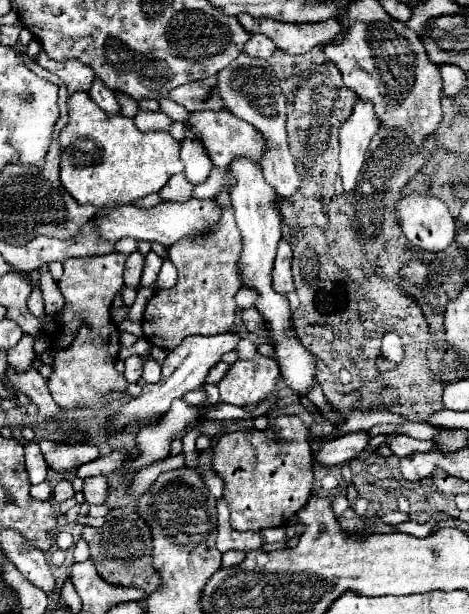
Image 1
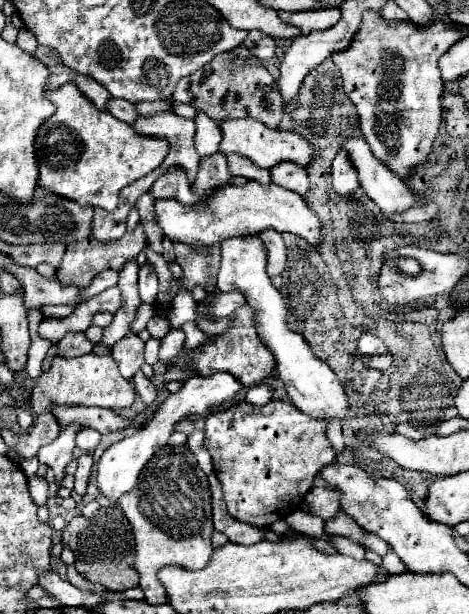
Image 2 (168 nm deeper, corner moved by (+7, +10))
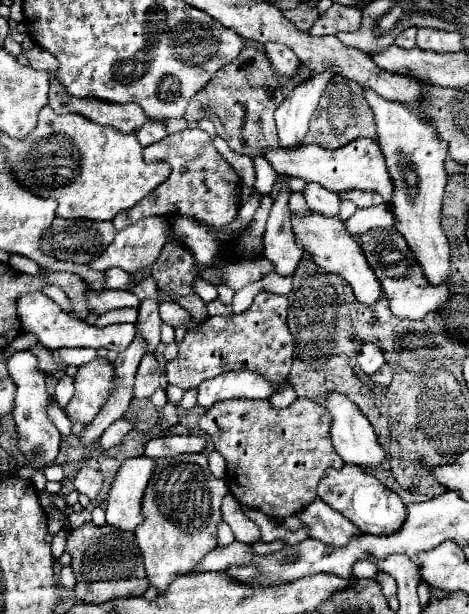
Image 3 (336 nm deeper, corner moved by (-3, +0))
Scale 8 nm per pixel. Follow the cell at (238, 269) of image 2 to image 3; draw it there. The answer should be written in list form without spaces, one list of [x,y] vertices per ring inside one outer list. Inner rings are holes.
[[[328,392],[324,396],[324,408],[330,414],[330,434],[332,434],[332,444],[334,450],[338,452],[338,456],[346,462],[346,464],[356,464],[356,466],[368,466],[368,468],[376,468],[384,462],[386,452],[382,450],[382,446],[378,444],[378,438],[368,422],[368,418],[362,414],[362,410],[342,392]]]

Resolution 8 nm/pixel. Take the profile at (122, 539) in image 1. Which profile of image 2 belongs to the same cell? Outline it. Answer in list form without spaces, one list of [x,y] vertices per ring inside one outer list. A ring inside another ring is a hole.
[[[118,506],[100,508],[92,518],[84,518],[84,516],[72,518],[68,526],[62,530],[62,544],[74,552],[76,570],[84,574],[84,578],[88,578],[90,582],[102,584],[112,592],[138,586],[140,576],[132,566],[134,538],[132,538],[130,524]]]

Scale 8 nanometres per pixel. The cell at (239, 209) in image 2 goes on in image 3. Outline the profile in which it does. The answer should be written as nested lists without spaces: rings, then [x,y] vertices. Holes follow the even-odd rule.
[[[308,212],[308,214],[292,214],[292,230],[296,236],[296,244],[304,250],[312,254],[314,264],[318,264],[320,268],[324,268],[326,272],[334,272],[340,274],[354,290],[354,296],[364,302],[364,304],[372,304],[380,298],[382,288],[378,284],[378,278],[374,276],[370,264],[366,262],[366,256],[362,254],[362,250],[358,248],[358,242],[348,234],[346,226],[342,224],[342,220],[338,220],[338,216],[324,216],[320,212]]]

